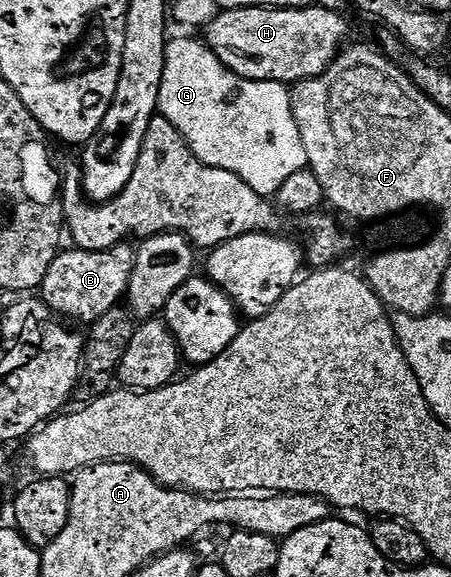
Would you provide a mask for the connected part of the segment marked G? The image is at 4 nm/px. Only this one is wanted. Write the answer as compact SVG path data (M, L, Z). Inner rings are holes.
M177 37L174 41L172 38L165 46L165 66L163 67L163 77L159 87L159 99L157 100L160 116L167 118L178 129L185 142L189 145L189 150L203 163L239 175L239 179L243 179L243 183L247 183L247 187L251 187L259 194L277 194L279 187L283 187L283 183L287 183L287 179L291 179L291 175L295 175L295 171L306 168L309 163L307 151L303 147L301 136L299 135L299 127L293 118L293 103L290 90L280 81L246 81L244 77L232 76L228 67L209 50L209 46L200 40L197 41L192 41L189 37Z

